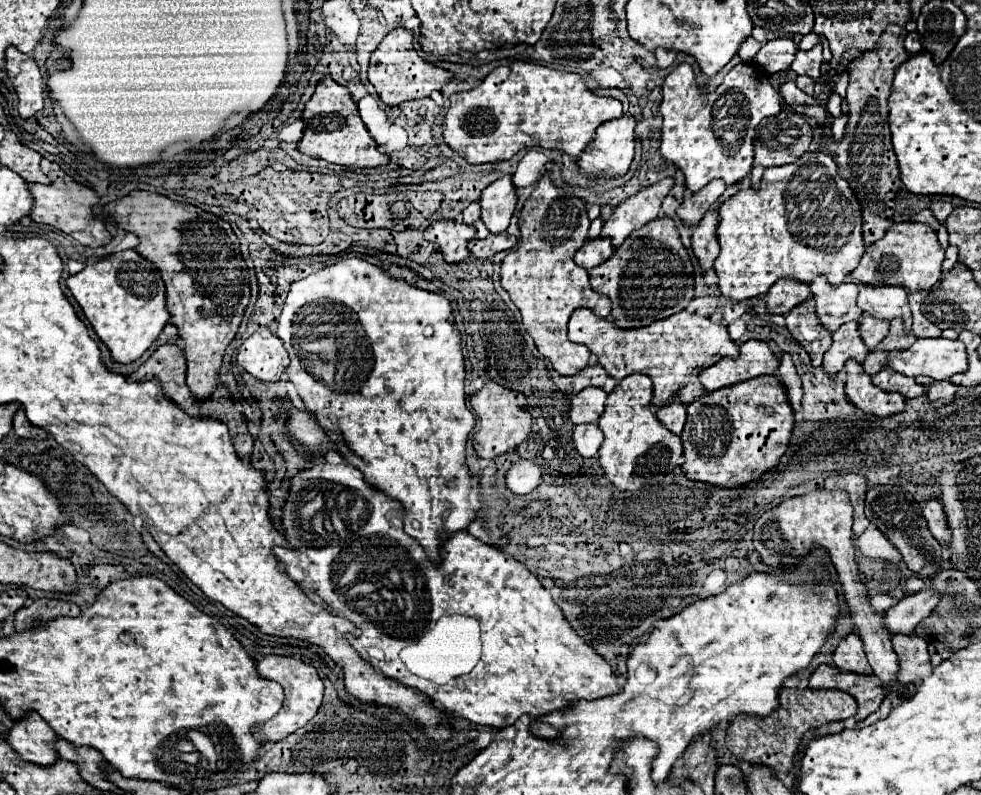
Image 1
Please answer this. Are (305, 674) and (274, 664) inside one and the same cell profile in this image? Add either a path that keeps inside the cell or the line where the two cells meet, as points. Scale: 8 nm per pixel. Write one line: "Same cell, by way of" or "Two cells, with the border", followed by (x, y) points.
Same cell, by way of (290, 668)

